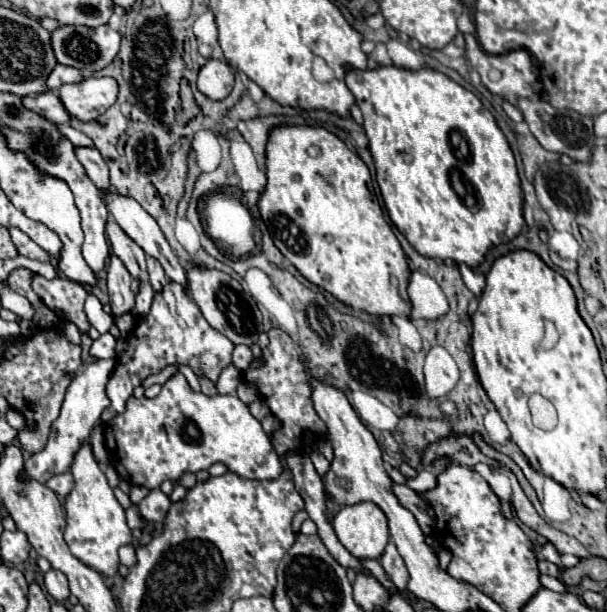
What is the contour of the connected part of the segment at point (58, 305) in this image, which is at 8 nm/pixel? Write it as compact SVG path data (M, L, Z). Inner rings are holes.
M33 274L31 288L49 310L53 310L55 314L63 314L65 320L73 322L79 328L79 332L89 332L91 324L83 310L83 302L87 298L87 290L83 284L69 278L47 280L41 274Z

